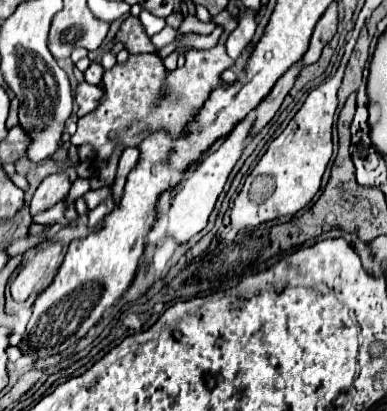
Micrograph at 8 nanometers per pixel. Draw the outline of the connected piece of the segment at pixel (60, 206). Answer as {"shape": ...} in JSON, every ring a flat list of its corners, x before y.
{"shape":[[59,202,45,212,42,212,33,217,33,222,45,224,45,222,70,223,65,219,66,205,64,202]]}

